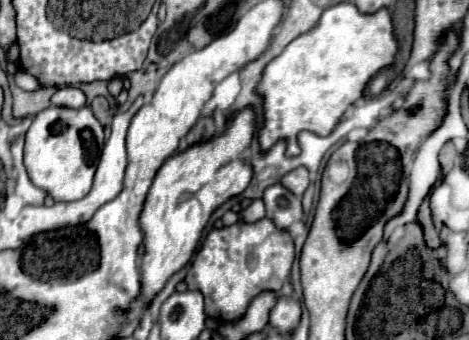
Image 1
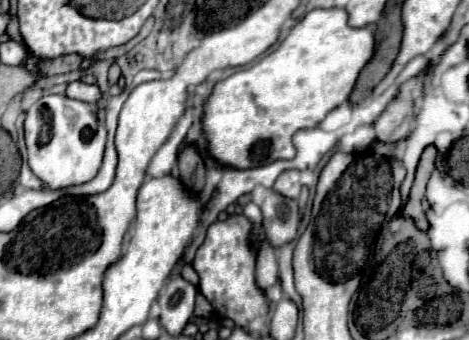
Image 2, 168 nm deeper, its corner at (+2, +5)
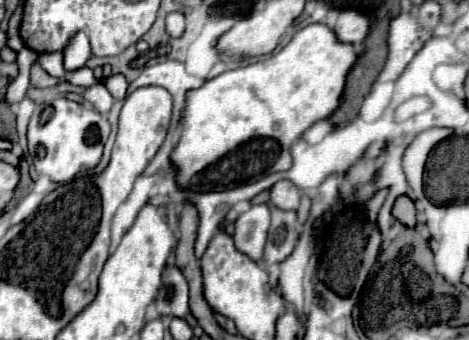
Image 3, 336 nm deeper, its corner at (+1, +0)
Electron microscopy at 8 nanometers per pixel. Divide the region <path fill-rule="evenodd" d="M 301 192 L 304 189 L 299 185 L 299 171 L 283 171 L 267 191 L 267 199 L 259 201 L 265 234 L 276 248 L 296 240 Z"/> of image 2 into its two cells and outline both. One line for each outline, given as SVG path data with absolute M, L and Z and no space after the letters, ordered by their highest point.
M283 171L274 181L271 189L288 199L301 199L299 193L304 192L304 189L299 185L299 171Z
M272 189L267 191L267 199L259 201L263 214L263 228L271 245L283 248L296 240L299 225L299 200L288 199Z

